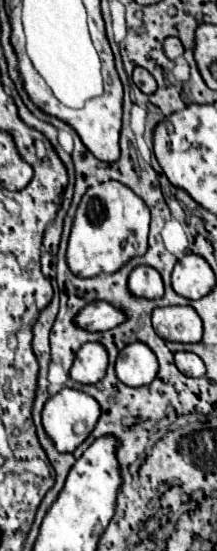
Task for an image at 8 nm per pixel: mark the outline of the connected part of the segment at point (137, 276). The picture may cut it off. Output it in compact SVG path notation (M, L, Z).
M139 265L129 275L129 291L137 297L157 299L163 297L163 279L157 269L149 265Z

